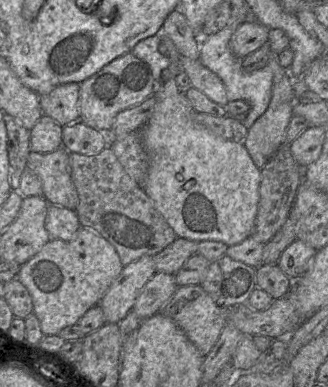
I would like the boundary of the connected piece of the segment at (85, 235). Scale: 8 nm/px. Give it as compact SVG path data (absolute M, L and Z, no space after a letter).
M81 227L71 240L51 239L35 256L20 267L17 279L28 289L33 314L38 318L44 336L58 335L67 326L76 324L89 308L98 305L123 269L114 246L95 231Z

